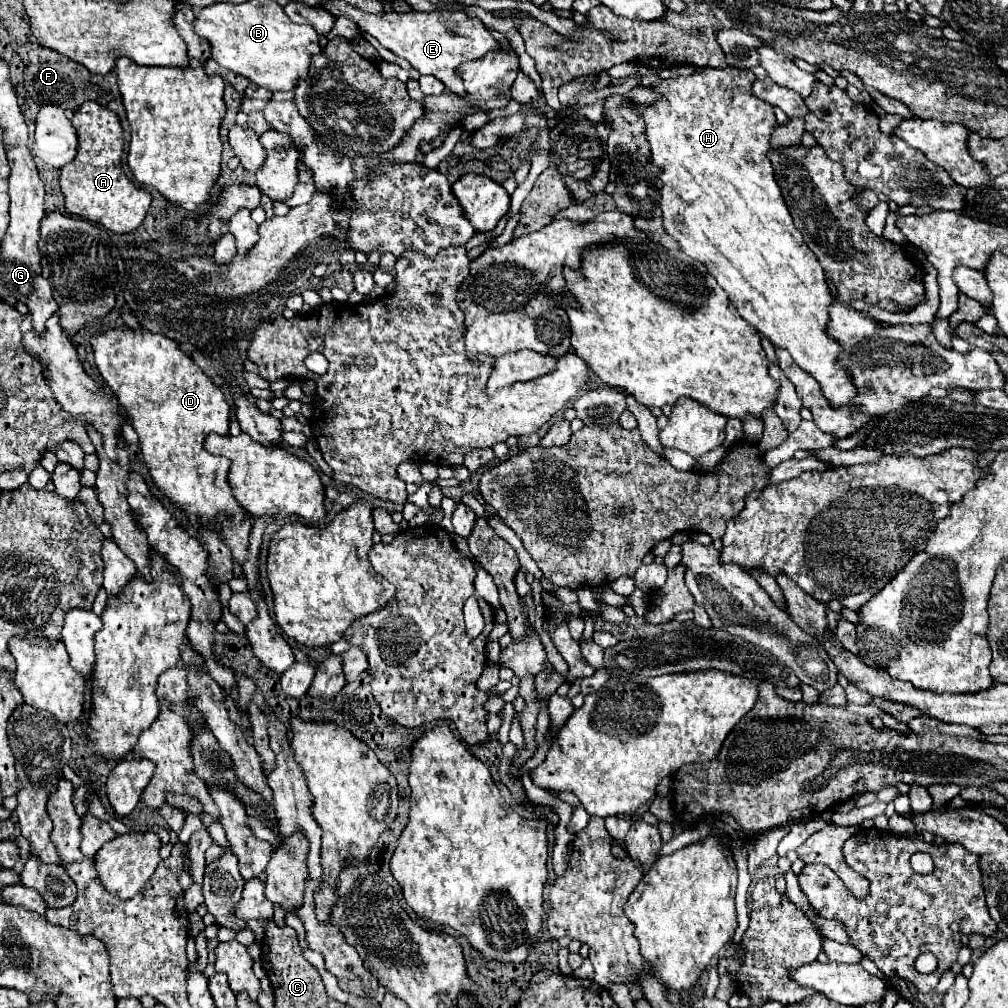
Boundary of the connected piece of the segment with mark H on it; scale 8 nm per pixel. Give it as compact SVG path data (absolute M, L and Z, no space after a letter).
M726 67L726 69L698 69L696 73L688 75L688 77L678 77L678 79L666 79L662 81L658 87L652 87L654 91L658 91L662 95L662 99L658 103L654 103L652 107L640 107L640 105L634 105L634 109L628 109L626 105L620 107L622 111L622 117L626 117L626 121L636 121L638 117L644 117L646 121L646 139L652 147L652 161L656 167L660 167L660 179L662 179L662 199L660 199L660 207L662 207L662 219L664 219L664 229L668 235L672 235L680 245L682 245L682 251L686 255L690 255L692 259L700 261L706 265L708 273L718 281L718 285L722 285L722 289L728 293L730 301L734 301L734 307L738 309L738 313L752 325L756 327L762 335L766 335L772 345L776 347L782 347L786 351L790 351L794 363L808 371L822 387L822 393L824 397L830 401L830 405L834 407L840 407L840 405L846 405L848 401L852 401L856 397L856 387L852 385L852 379L848 375L848 371L844 367L840 367L836 363L836 357L840 353L840 345L836 341L832 341L828 335L826 335L826 323L828 323L828 305L832 303L832 295L830 295L830 289L826 285L826 277L824 277L824 269L820 267L816 255L806 247L804 239L802 239L802 233L794 227L794 221L788 213L788 207L784 205L784 199L782 199L782 193L780 193L780 187L776 185L776 179L774 179L774 169L770 165L770 161L766 159L768 155L768 149L770 149L770 135L774 131L774 127L778 125L776 123L776 117L772 113L772 107L754 97L752 95L752 83L754 83L754 73L750 69L734 69L734 67Z

